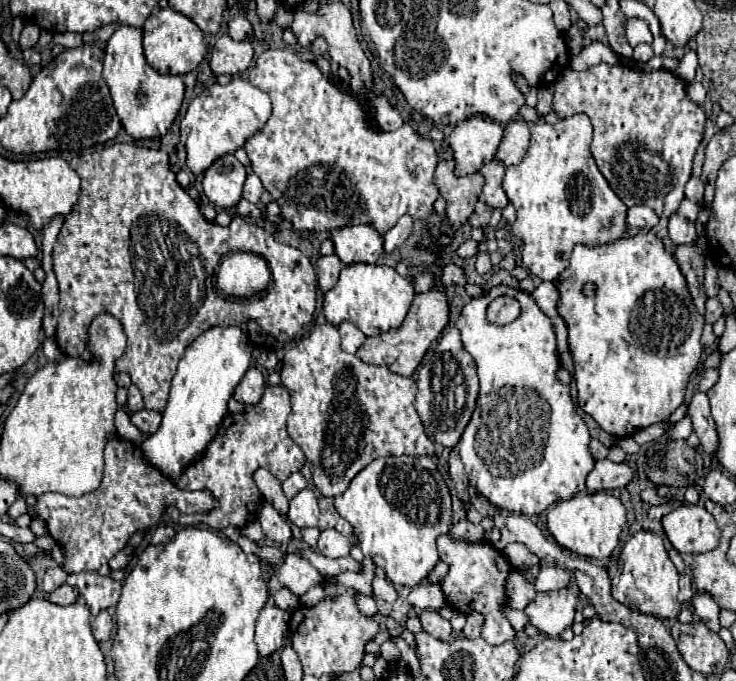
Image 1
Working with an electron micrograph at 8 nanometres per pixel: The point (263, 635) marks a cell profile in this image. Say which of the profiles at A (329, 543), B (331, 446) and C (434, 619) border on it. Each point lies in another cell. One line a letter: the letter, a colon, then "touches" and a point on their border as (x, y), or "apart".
A: apart
B: apart
C: apart

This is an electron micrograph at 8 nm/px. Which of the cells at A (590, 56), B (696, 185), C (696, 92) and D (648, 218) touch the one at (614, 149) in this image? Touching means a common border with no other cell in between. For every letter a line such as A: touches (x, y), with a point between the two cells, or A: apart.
A: touches (594, 66)
B: touches (685, 185)
C: touches (692, 100)
D: touches (645, 206)

